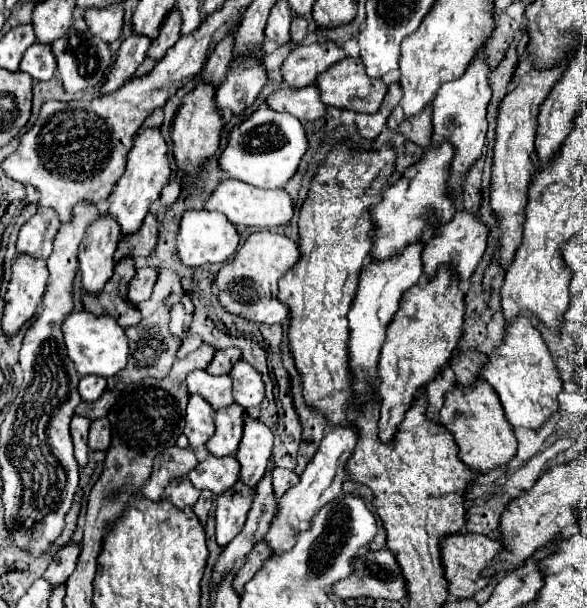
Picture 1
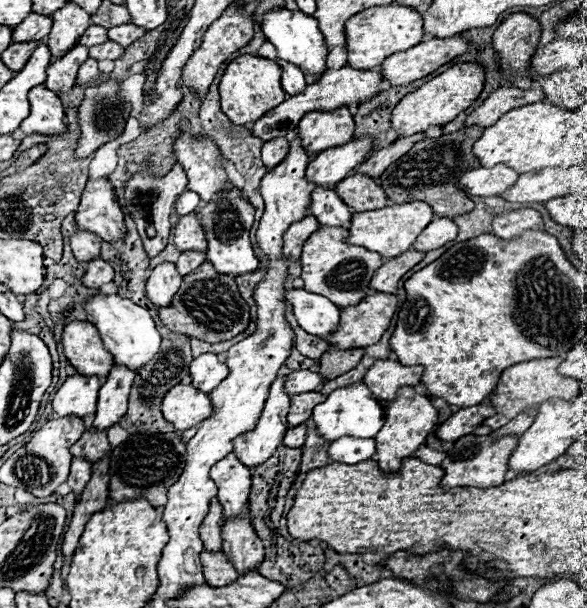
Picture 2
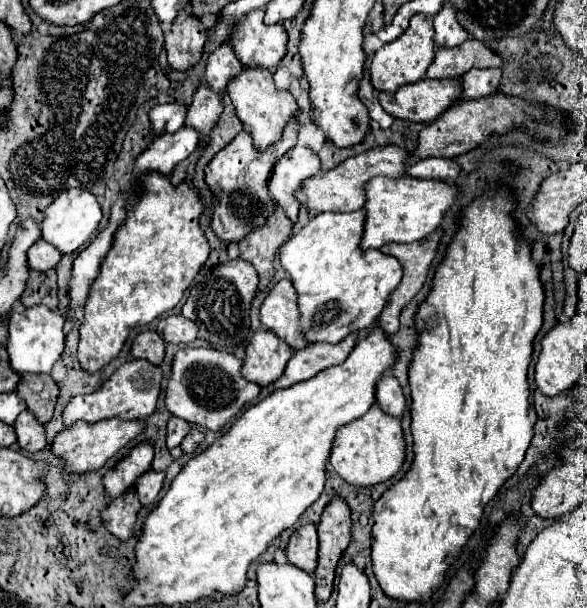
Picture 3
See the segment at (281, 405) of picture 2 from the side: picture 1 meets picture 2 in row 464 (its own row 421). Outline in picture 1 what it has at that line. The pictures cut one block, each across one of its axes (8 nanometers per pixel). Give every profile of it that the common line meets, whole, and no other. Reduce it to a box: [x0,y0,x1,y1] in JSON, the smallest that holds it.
[236,416,272,488]

